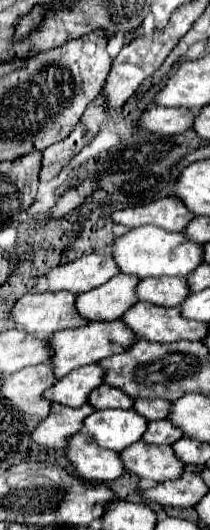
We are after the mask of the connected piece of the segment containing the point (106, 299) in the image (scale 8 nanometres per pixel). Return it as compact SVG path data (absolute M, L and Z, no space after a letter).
M118 274L104 286L80 294L76 308L88 320L116 320L130 308L130 304L138 302L138 280L138 276Z

